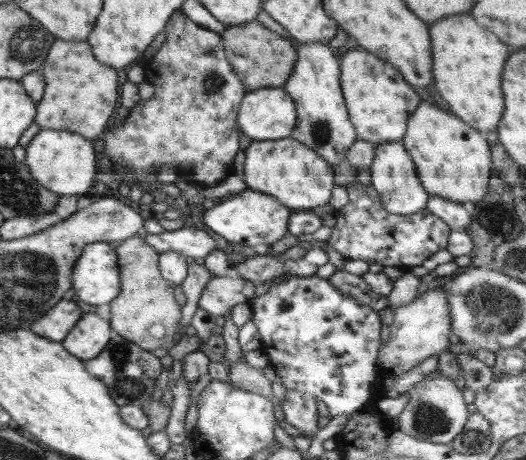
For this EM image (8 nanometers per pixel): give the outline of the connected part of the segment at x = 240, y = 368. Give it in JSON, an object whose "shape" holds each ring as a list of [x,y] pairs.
{"shape":[[[244,358],[239,363],[230,363],[229,382],[233,385],[241,385],[245,392],[259,394],[271,400],[272,384],[265,378],[261,368],[251,368],[246,364]]]}

